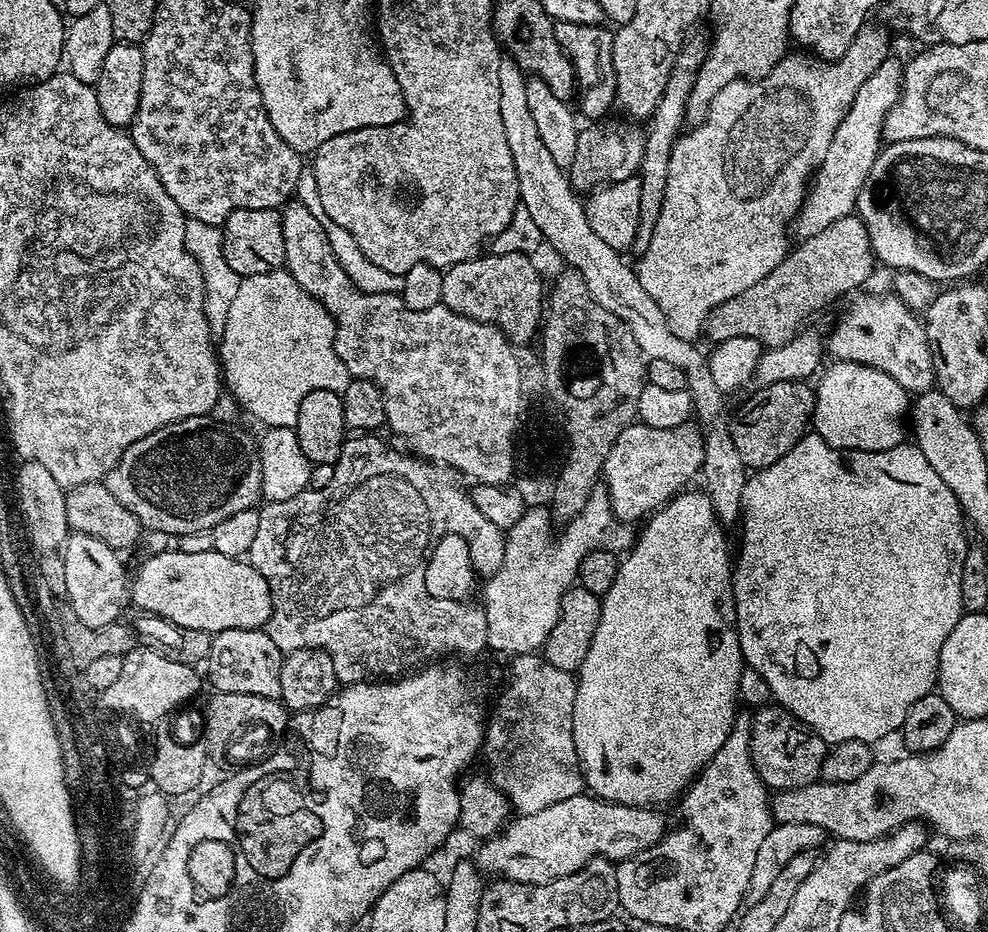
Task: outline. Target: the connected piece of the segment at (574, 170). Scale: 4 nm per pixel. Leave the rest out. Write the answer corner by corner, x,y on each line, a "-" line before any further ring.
624,123
628,124
608,124
606,126
592,124
588,126
590,128
583,127
580,129
574,161
569,164
566,170
569,181
577,193
588,194
607,183
633,179
639,173
642,154
645,153
646,132
643,127
635,123

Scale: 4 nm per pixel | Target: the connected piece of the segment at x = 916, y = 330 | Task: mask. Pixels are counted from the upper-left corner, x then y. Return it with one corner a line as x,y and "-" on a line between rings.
895,294
888,296
857,295
836,329
826,336
826,348
837,361
849,360
877,368
894,378
909,394
933,391
936,375
921,317
907,308

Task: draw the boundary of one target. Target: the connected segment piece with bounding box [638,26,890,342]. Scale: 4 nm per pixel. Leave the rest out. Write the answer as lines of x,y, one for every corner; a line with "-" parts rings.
865,26
860,29
860,33
854,38
854,42
846,50
846,54
842,54
842,58
837,60
822,60
815,54
800,54
804,56
793,56
788,54
780,61
780,64
773,69
768,76
763,79
738,79
730,82
724,89
714,98
714,102
708,104
708,113
706,118
701,124
689,127
687,131
680,136
679,140
673,146
673,152
670,154
669,162
669,177
666,180
665,201
662,202
661,214
658,217
657,225
654,226
654,234
650,241
650,246
646,250
644,256
639,257
638,273
642,286
646,288
646,293
650,294
650,297
654,298
657,302
659,309
663,314
666,314
666,320
669,323
670,330
678,336
678,338
686,339
689,341
699,341
699,336
705,331
708,316
719,304
726,302
726,298
734,298
734,294
742,294
742,290
750,290
750,286
754,286
754,282
762,282
762,278
766,278
766,274
770,274
770,270
774,270
774,266
778,266
784,261
784,257
788,255
790,251
790,243
788,244
788,232
790,236
790,229
793,227
794,221
800,214
800,208
804,205
804,197
807,196
810,187
810,181
816,174
816,169
826,158
826,150
830,150
830,142
834,142
834,130
838,130
838,126
842,122
842,118
846,118
846,114
850,110
850,106
854,102
854,94
858,94
858,90
862,90
862,82
866,82
866,78
870,78
870,74
874,74
874,70
878,70
878,66
882,66
882,62
889,59
890,52
888,52
888,36
880,28
871,28
871,26

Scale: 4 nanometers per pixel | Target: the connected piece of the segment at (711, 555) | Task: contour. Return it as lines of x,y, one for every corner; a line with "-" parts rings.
703,490
681,491
672,497
663,508
657,508
647,517
644,529
639,529
631,548
621,559
618,578
614,578
614,586
602,597
600,606
600,625
594,630
594,642
590,642
590,651
586,654
586,662
582,662
576,676
576,697
574,698
574,718
572,719
572,737
576,753
580,759
580,771
584,774
587,791
599,796
609,804
625,804
650,808
664,806
683,788
687,789
700,771
708,765
710,758
722,750
730,730
738,715
736,695
740,692
740,675
746,672
744,655
740,649
740,635
736,633
736,603
732,593
732,577
734,560
728,557
728,540
724,537
725,525
716,517
715,510
707,492

